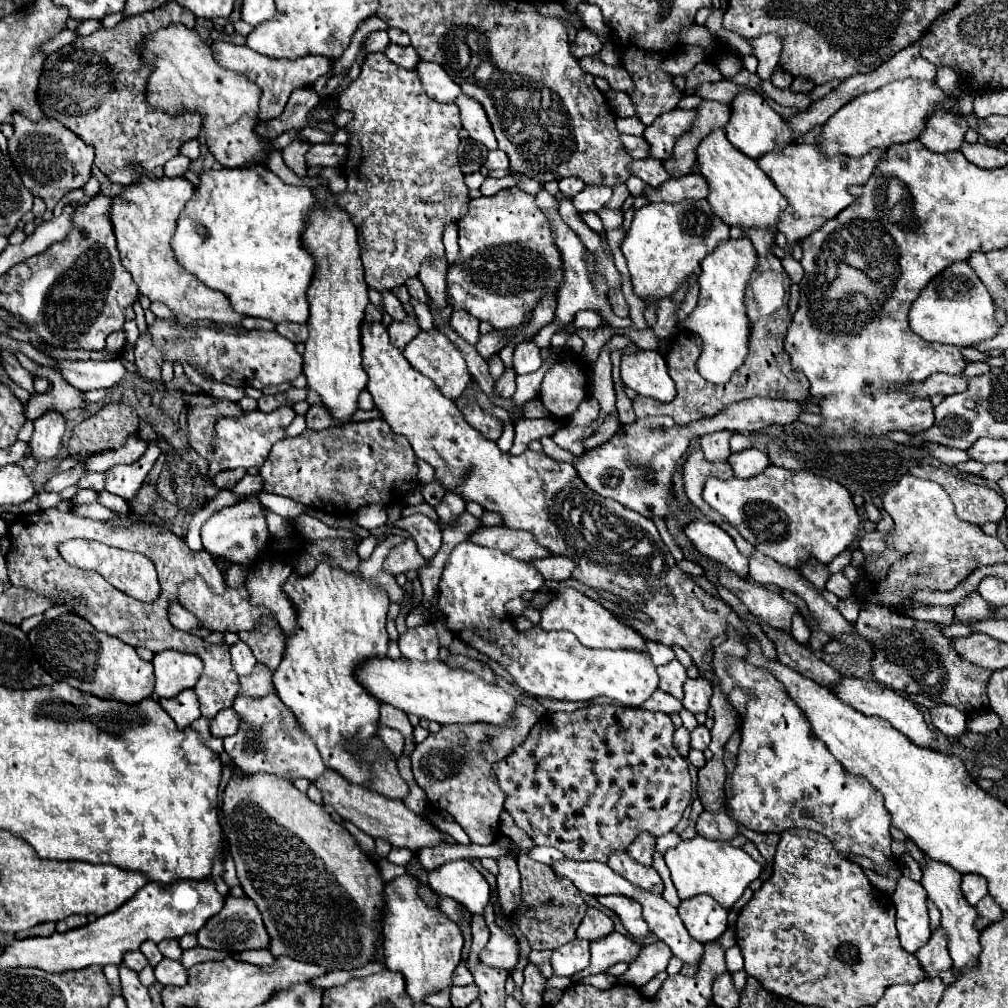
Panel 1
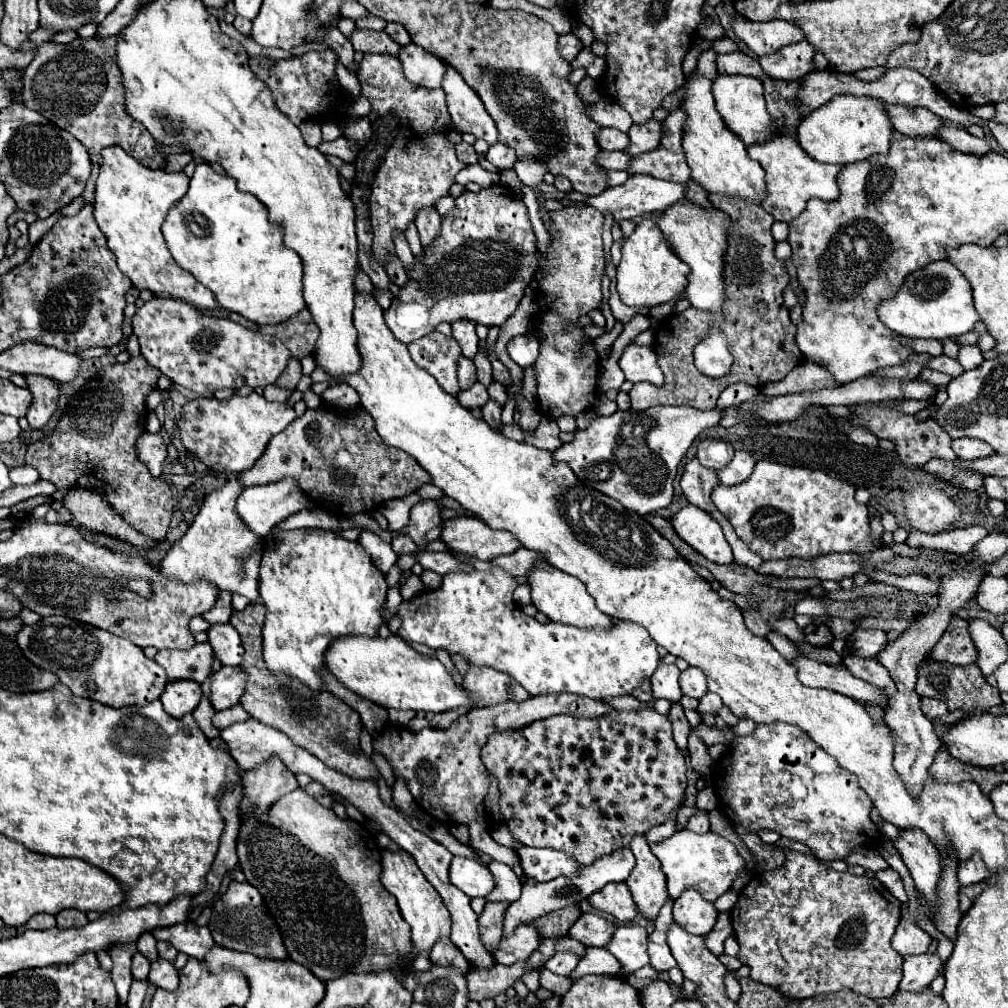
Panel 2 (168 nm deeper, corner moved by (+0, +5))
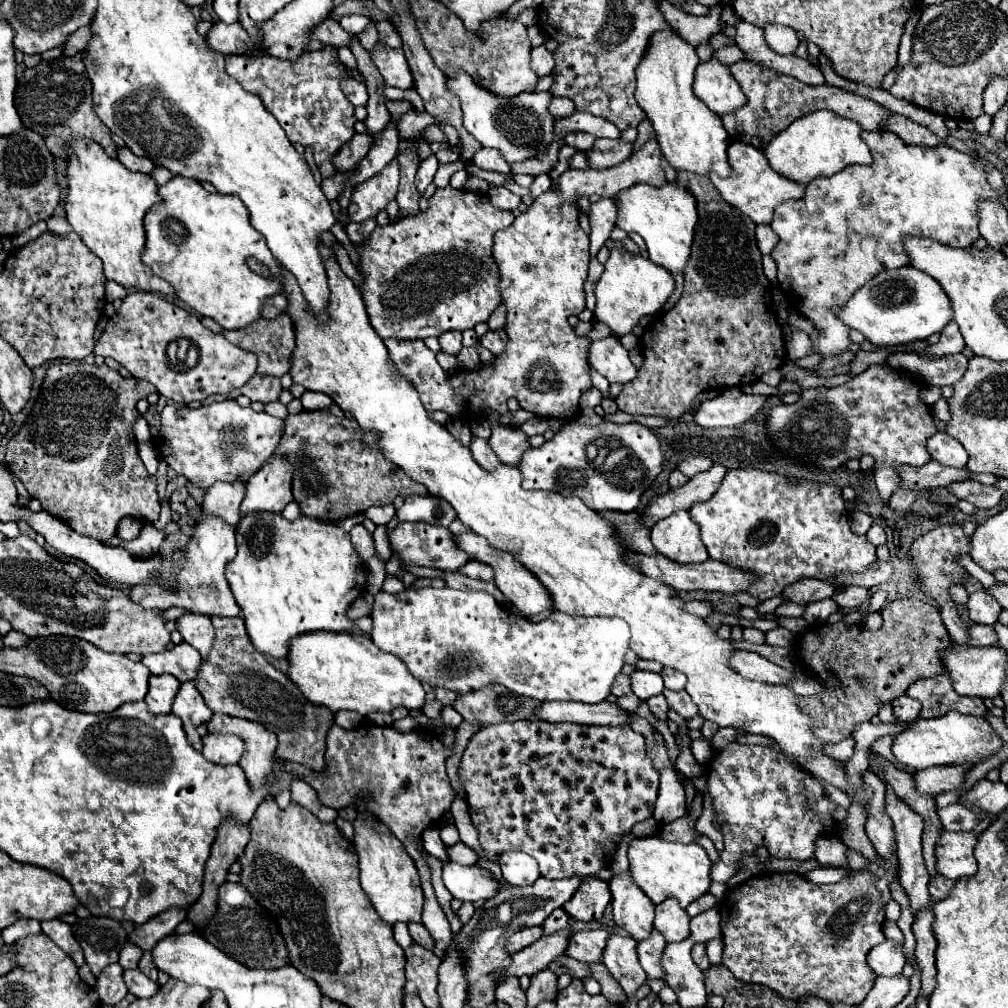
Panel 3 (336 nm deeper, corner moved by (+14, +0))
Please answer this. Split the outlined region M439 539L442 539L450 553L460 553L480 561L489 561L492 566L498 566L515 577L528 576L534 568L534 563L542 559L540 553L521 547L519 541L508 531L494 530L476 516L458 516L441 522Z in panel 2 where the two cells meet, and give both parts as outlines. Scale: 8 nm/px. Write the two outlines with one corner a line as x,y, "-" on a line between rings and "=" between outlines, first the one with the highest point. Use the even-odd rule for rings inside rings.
458,516
441,522
439,539
450,553
490,561
515,553
521,545
508,531
494,530
476,516
=
520,546
515,553
498,556
489,562
492,563
492,566
498,566
499,569
518,577
528,576
528,573
534,568
534,563
541,559
540,553
535,553
535,551

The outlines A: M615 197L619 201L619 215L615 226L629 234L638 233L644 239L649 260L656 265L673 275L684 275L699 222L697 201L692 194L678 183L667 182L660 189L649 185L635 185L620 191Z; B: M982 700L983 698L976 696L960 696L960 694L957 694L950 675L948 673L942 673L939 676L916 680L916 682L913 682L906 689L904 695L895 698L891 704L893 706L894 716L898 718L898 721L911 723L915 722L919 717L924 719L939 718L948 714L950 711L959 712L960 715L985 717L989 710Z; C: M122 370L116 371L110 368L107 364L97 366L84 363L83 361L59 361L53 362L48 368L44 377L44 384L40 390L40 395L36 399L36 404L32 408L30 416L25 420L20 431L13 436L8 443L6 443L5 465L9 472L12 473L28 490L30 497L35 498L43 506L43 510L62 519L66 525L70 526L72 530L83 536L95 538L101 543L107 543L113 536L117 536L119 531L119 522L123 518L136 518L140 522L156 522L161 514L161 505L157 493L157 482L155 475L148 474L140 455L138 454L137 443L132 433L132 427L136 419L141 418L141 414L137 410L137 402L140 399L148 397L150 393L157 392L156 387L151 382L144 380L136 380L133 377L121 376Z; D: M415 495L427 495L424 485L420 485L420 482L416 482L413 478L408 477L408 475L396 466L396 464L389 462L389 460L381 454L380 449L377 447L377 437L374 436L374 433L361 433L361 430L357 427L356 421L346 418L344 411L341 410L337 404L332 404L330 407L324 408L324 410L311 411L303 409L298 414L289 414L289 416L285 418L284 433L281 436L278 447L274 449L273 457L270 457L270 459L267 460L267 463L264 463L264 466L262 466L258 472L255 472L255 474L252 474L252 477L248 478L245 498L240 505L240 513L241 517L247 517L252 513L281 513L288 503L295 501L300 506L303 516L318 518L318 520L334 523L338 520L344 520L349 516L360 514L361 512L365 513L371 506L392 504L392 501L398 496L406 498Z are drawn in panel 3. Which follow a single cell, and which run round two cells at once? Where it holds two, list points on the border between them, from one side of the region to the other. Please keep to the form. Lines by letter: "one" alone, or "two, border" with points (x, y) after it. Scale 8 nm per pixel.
A: one
B: two, border (905, 693), (921, 705), (920, 716)
C: one
D: two, border (273, 457), (282, 457), (293, 469), (290, 487), (293, 500)

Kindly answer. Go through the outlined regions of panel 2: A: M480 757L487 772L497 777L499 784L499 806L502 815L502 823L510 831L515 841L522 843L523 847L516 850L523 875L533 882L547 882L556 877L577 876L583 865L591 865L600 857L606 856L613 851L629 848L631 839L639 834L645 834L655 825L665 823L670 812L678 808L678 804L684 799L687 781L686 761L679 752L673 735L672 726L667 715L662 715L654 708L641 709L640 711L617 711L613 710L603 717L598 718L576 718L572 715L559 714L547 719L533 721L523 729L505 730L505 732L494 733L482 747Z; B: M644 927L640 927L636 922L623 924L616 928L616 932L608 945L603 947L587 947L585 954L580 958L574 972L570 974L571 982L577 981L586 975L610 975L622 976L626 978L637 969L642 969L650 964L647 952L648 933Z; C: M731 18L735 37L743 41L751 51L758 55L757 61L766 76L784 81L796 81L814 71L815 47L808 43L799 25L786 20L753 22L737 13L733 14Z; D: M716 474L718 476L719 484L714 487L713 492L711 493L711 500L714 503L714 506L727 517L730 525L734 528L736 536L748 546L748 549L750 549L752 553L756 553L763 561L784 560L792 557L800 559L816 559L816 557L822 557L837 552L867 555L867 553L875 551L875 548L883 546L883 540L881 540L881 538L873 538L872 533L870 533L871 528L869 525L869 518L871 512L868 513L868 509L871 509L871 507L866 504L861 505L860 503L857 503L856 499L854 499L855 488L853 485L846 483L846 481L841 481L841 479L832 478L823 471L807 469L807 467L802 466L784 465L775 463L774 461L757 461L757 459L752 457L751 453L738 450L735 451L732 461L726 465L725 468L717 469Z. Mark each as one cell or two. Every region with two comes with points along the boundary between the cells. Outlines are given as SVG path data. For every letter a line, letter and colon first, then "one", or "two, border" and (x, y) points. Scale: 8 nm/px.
A: two, border (523, 846), (548, 847), (562, 850), (582, 866)
B: two, border (604, 948), (619, 962), (620, 975)
C: two, border (805, 40), (785, 44), (769, 55), (758, 57)
D: two, border (757, 461), (749, 475), (742, 482), (730, 485), (719, 484)

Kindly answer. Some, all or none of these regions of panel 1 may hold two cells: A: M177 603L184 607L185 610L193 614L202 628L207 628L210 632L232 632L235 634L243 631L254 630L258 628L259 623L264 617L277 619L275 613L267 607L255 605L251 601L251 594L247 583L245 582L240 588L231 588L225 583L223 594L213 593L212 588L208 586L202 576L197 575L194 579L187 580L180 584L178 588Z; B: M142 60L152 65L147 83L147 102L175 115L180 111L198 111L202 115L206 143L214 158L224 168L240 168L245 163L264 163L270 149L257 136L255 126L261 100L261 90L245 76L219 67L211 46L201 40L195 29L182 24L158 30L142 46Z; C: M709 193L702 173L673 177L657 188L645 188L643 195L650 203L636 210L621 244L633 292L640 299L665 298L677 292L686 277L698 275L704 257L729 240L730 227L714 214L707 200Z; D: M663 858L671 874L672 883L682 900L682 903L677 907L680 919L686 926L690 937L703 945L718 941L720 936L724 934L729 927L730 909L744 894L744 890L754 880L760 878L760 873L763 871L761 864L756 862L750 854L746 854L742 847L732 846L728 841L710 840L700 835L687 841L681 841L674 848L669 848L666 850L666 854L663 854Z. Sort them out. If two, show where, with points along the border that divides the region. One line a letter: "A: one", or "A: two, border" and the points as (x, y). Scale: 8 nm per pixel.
A: one
B: one
C: two, border (706, 198), (686, 198), (677, 202), (663, 200), (650, 203)
D: two, border (682, 900), (693, 895), (707, 893), (729, 910)

